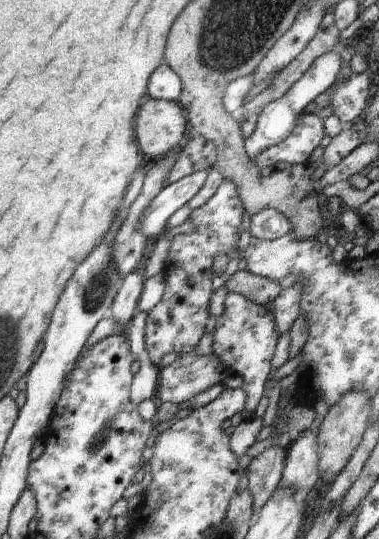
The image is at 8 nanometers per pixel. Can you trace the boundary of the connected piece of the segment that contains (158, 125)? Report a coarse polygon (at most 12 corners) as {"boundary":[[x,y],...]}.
{"boundary":[[148,100],[136,116],[145,159],[183,145],[188,132],[178,102]]}

